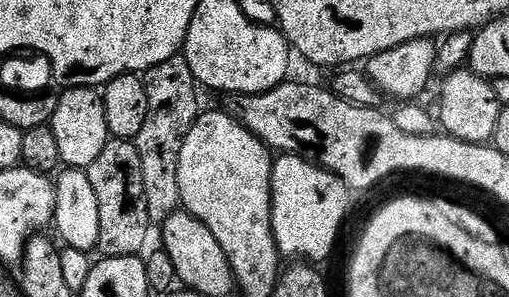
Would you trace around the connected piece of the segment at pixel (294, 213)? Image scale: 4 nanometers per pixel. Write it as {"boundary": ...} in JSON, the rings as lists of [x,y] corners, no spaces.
{"boundary":[[[294,153],[279,156],[272,171],[272,231],[279,254],[310,263],[324,260],[338,241],[350,196],[348,186],[321,165]]]}

